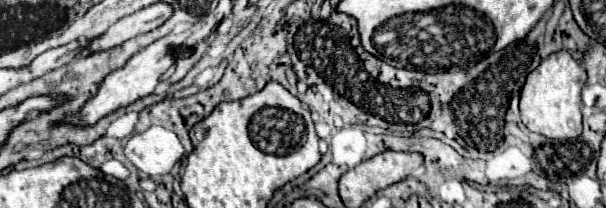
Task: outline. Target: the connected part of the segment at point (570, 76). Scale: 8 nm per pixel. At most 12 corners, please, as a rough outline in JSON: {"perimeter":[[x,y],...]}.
{"perimeter":[[547,56],[521,90],[521,120],[553,140],[581,136],[581,64]]}

